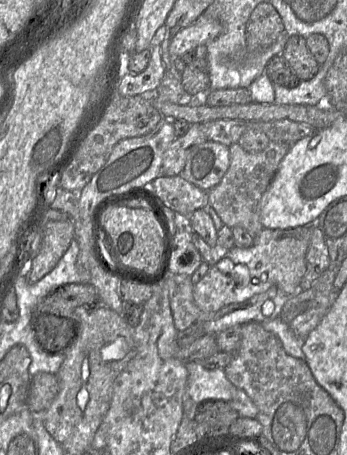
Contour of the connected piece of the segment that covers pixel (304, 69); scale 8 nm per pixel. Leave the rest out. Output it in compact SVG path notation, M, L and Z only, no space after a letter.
M301 36L288 37L281 56L301 81L312 79L320 70L320 65L307 48L305 38Z

